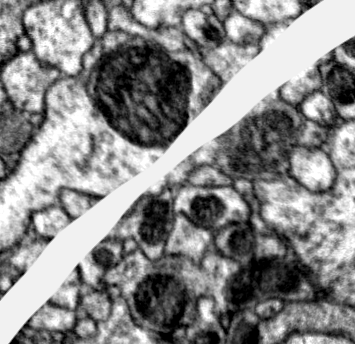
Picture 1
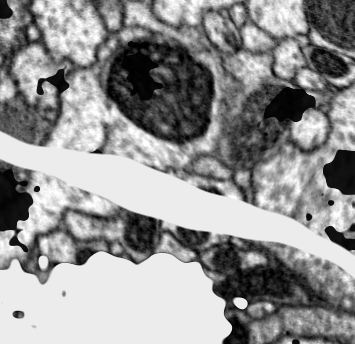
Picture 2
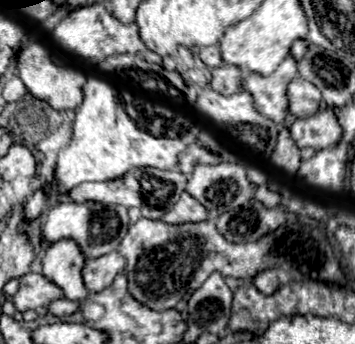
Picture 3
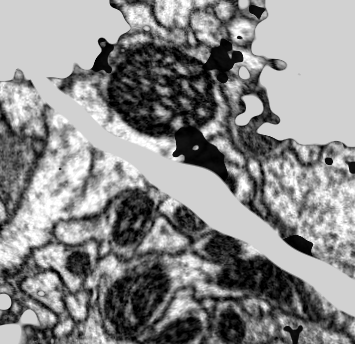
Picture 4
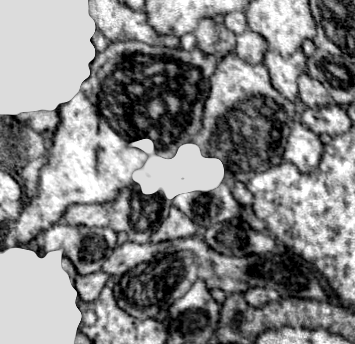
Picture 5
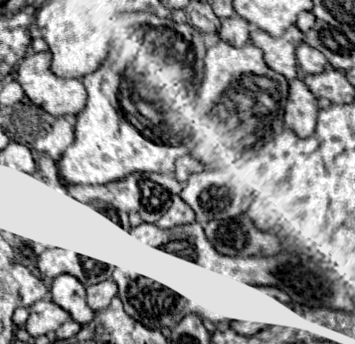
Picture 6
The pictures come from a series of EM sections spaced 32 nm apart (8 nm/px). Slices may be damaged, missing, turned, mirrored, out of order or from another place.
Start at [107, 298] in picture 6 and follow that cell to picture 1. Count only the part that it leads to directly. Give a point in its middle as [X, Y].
[97, 305]

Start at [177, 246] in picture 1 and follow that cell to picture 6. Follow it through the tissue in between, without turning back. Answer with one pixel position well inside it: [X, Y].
[179, 213]

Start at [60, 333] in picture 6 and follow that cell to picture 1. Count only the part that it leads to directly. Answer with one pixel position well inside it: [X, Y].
[85, 329]

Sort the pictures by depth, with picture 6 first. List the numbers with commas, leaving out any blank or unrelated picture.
6, 3, 5, 4, 2, 1

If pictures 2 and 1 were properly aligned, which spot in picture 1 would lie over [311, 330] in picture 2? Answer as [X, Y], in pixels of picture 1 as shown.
[315, 324]

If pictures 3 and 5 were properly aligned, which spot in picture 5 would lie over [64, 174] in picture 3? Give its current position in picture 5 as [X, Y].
[51, 196]

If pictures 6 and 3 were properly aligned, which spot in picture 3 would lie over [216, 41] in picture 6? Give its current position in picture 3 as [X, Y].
[205, 90]

